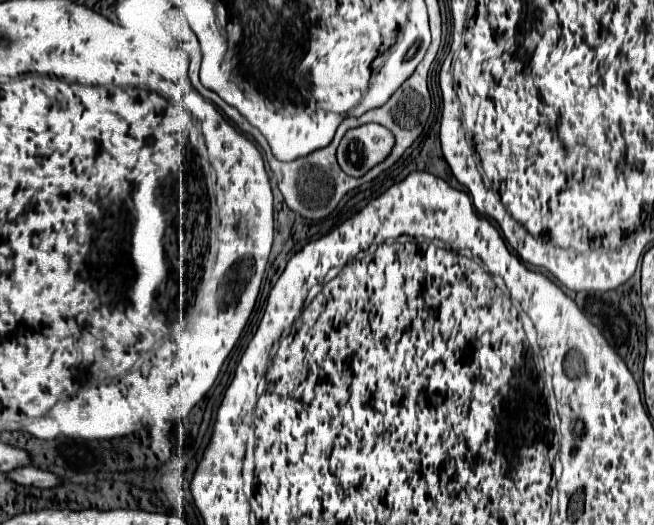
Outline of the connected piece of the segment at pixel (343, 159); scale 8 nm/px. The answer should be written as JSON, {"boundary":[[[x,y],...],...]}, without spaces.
{"boundary":[[[364,124],[352,128],[340,140],[336,160],[348,176],[362,176],[372,166],[382,162],[394,144],[394,136],[380,124]]]}

